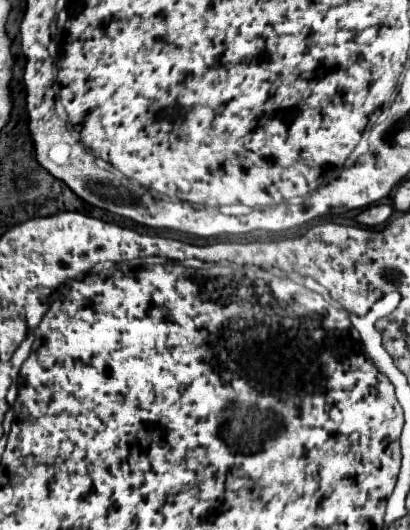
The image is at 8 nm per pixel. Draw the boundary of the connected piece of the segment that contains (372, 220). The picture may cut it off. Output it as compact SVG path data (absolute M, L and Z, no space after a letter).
M380 203L380 205L372 205L372 207L366 207L364 211L358 213L356 221L360 225L366 225L366 227L378 227L378 225L384 225L390 215L392 215L392 207L386 205L386 203Z

